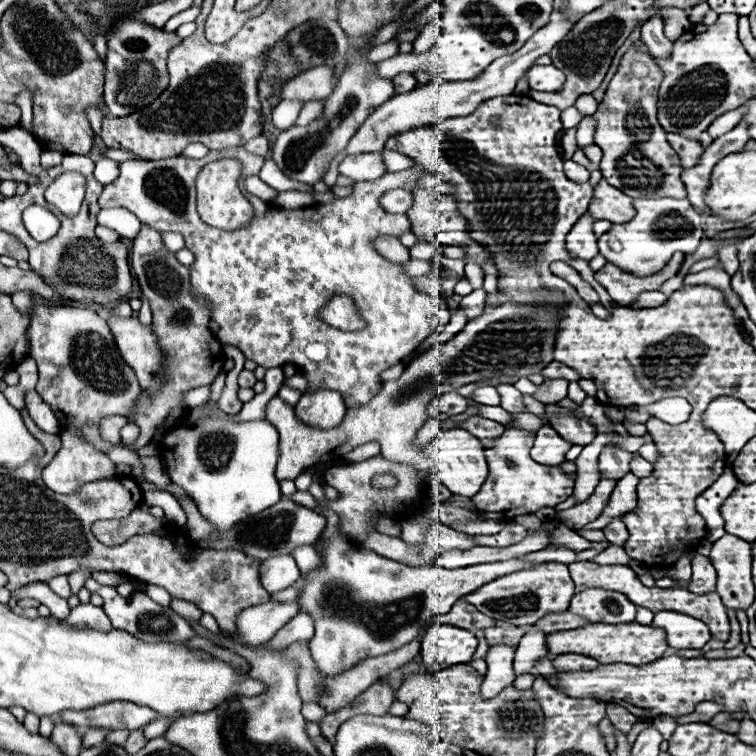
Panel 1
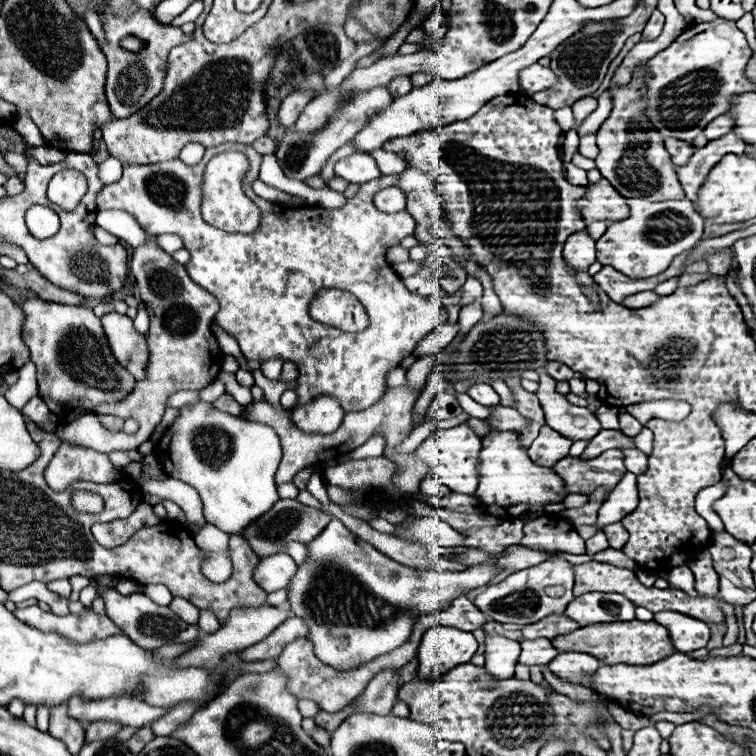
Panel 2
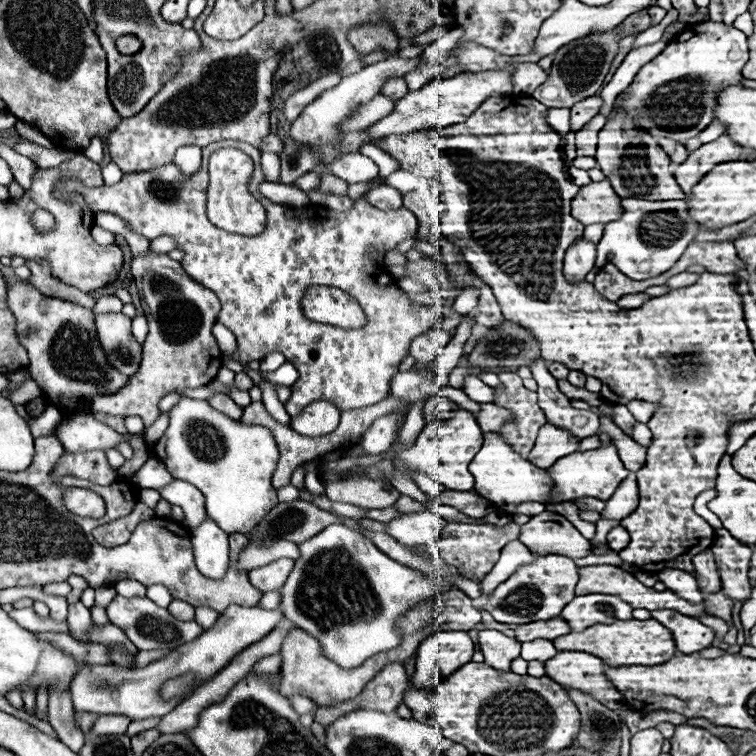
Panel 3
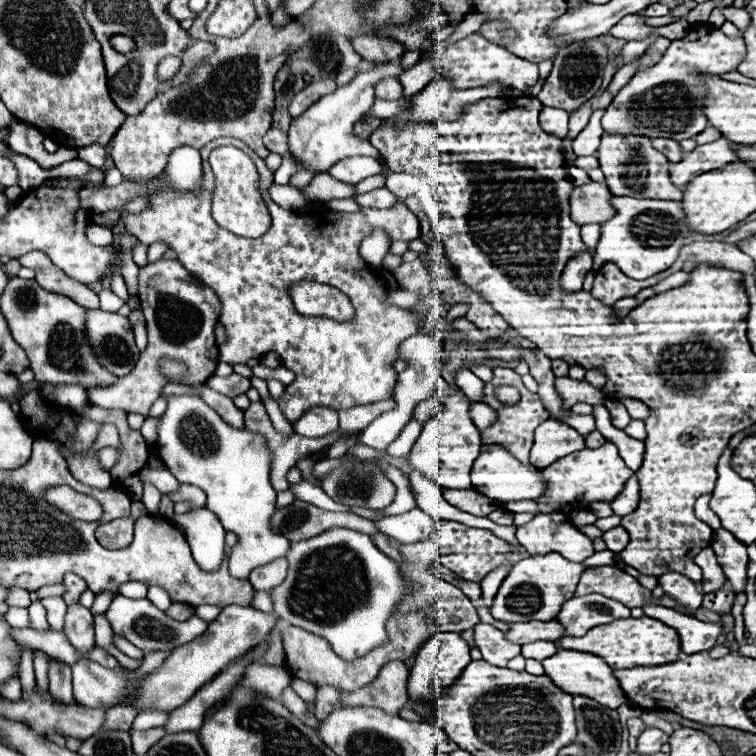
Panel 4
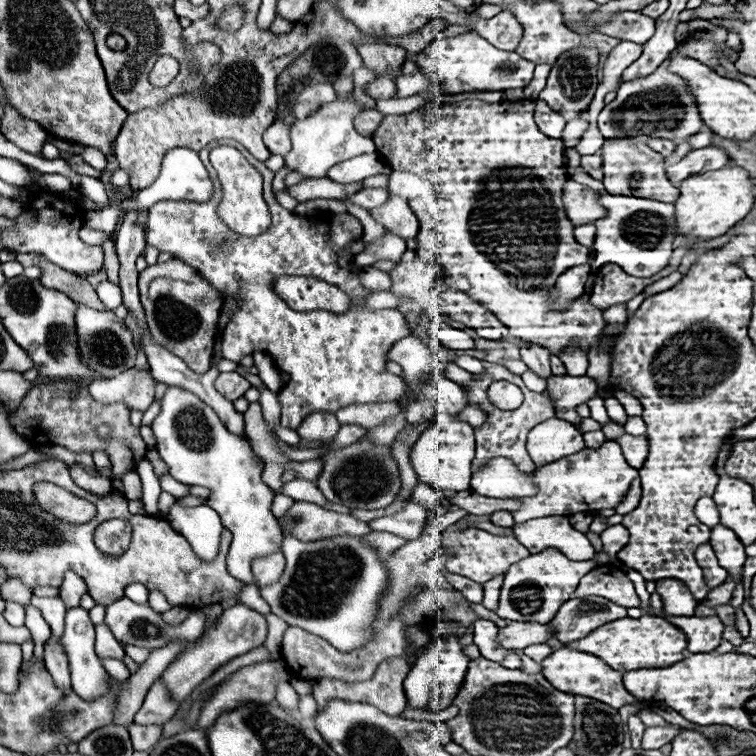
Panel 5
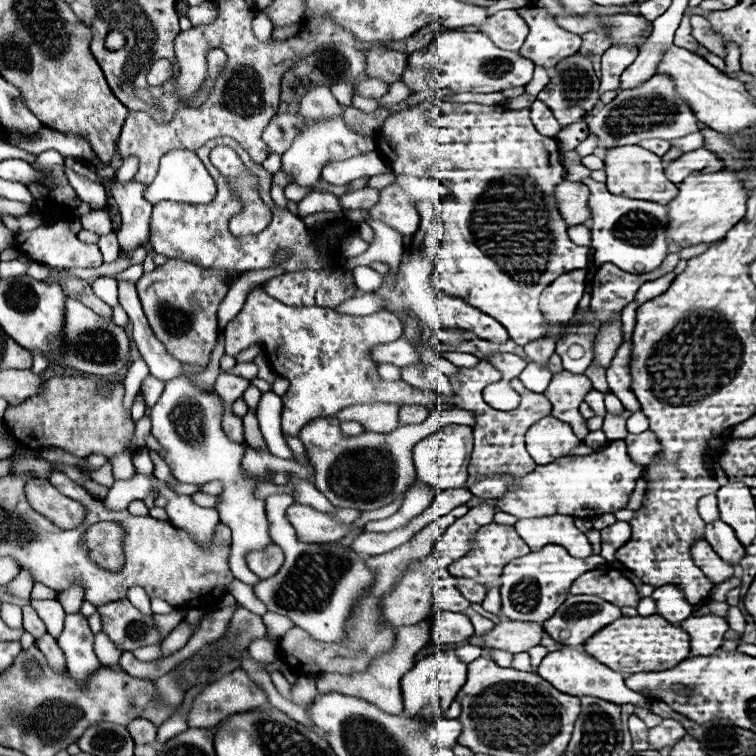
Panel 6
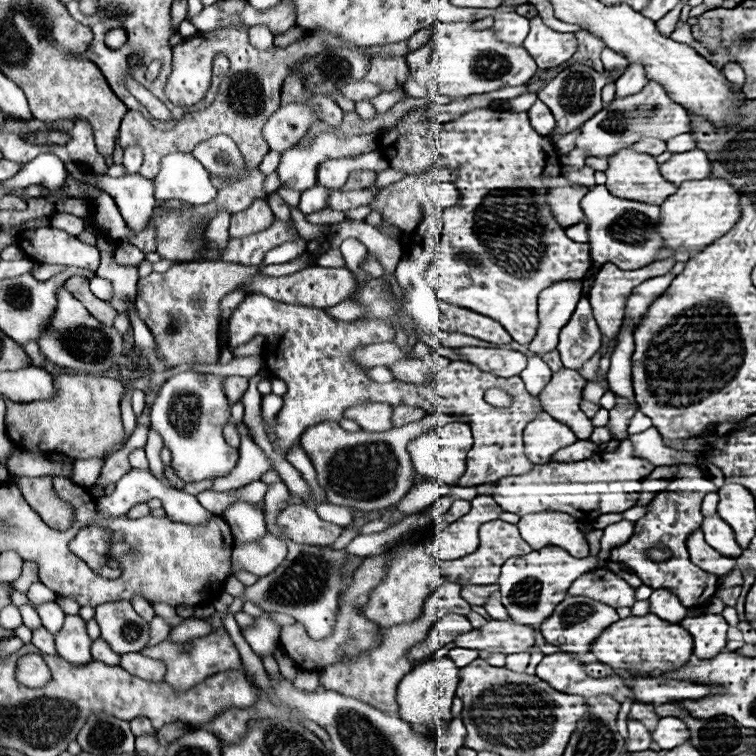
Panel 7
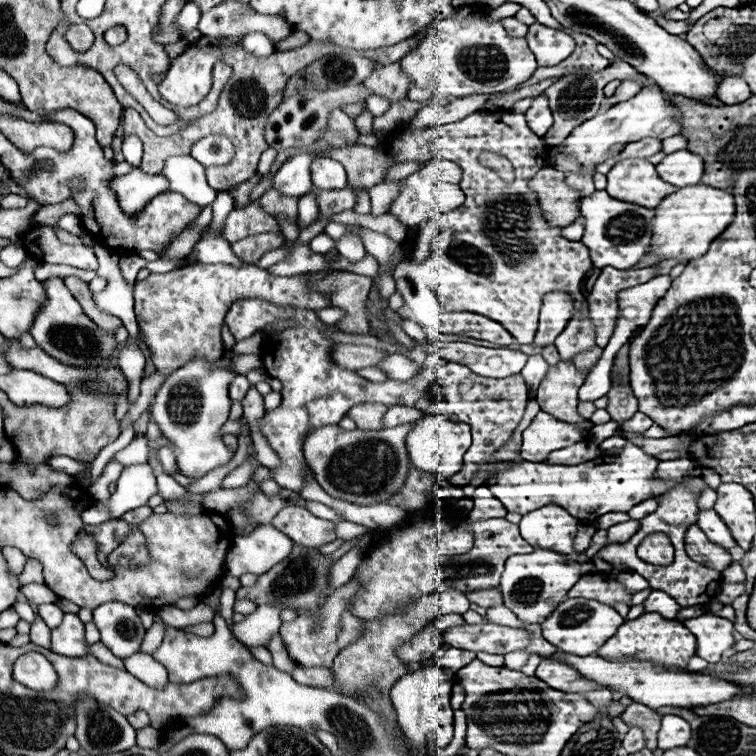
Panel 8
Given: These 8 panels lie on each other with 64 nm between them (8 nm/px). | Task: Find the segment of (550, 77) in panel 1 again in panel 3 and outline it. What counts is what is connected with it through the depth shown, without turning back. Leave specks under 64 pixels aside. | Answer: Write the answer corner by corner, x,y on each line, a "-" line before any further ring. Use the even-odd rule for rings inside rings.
520,64
512,74
512,84
516,94
532,94
548,80
548,72
542,70
538,64

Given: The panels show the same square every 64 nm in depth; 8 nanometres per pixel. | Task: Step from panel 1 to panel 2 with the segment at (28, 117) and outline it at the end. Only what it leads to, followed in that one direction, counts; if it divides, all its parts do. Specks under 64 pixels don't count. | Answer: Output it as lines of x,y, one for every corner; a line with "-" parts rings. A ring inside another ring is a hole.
20,116
14,126
16,126
16,130
18,130
24,138
30,140
32,146
46,146
46,140
42,140
40,130
34,126
34,122
32,122
28,116

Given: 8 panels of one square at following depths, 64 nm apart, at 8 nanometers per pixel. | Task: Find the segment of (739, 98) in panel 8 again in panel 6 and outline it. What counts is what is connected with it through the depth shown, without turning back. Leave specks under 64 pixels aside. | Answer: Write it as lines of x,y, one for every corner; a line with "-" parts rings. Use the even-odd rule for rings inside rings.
728,42
725,47
727,49
726,68
728,68
728,72
730,72
730,74
732,74
732,72
740,72
740,64
738,64
738,54
740,54
740,50
738,50
738,46
733,42

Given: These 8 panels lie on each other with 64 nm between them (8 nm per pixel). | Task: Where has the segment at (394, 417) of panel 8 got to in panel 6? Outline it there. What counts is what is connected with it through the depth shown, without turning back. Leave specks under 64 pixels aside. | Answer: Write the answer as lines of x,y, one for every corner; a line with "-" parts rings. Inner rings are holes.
400,406
398,422
400,424
418,424
418,422
426,420
430,414
432,414
432,410
428,406

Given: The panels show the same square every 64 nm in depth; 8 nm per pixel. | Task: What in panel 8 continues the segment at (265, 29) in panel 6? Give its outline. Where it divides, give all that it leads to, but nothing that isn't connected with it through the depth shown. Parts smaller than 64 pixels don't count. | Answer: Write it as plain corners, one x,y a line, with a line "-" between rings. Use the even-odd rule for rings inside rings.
252,32
252,34
244,36
244,48
248,48
248,52
256,52
260,56
268,56
268,52
274,52
274,44
262,32

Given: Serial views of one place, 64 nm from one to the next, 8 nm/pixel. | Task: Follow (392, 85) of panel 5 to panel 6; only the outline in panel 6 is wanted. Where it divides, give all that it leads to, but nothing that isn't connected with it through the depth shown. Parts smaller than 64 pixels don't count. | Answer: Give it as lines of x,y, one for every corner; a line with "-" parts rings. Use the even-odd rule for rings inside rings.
368,78
368,80
362,80
358,86
354,86
354,90
358,90
362,96
374,98
374,100
380,100
384,94
388,94
388,88
390,88
390,84
378,80
378,78

